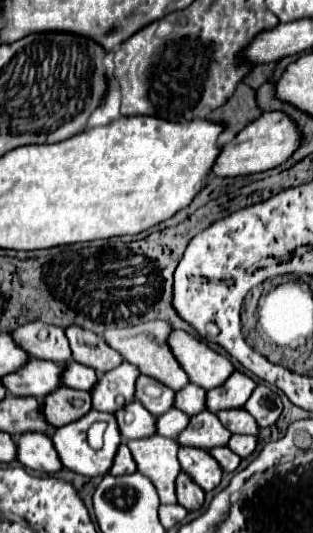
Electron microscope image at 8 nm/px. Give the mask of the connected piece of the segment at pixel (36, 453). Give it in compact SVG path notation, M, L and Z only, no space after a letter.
M40 432L20 434L16 438L16 452L18 452L16 458L26 468L46 472L46 474L54 474L62 468L60 458L48 434L40 434Z

